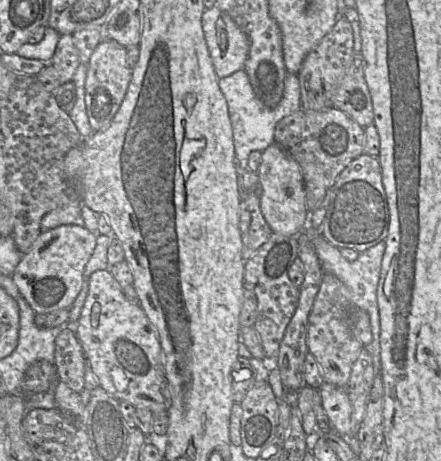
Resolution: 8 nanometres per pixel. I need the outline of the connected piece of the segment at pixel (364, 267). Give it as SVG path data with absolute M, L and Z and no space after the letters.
M318 233L316 236L309 236L309 238L312 241L323 272L331 273L336 276L348 288L354 307L360 308L369 316L372 341L365 346L365 349L369 352L372 358L375 378L376 375L381 374L380 318L377 302L377 286L380 279L386 242L380 241L365 251L360 252L358 258L354 261L347 261L340 254L340 249L330 244L322 234Z

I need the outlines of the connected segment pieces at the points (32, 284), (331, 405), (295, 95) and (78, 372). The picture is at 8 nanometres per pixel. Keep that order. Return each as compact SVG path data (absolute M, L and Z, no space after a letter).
M72 224L41 231L11 275L35 314L71 307L82 289L85 267L96 247L97 235L84 226Z
M324 382L318 390L330 429L340 436L352 434L352 406L346 389Z
M239 70L227 77L220 78L218 84L228 105L236 162L243 168L248 167L248 158L252 151L263 152L267 147L275 143L274 133L278 122L301 109L298 73L287 74L282 99L274 109L265 107L259 100L244 70Z
M67 327L55 338L54 364L59 379L72 391L80 393L85 383L86 358L75 333Z

